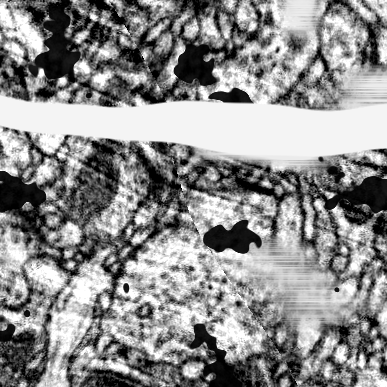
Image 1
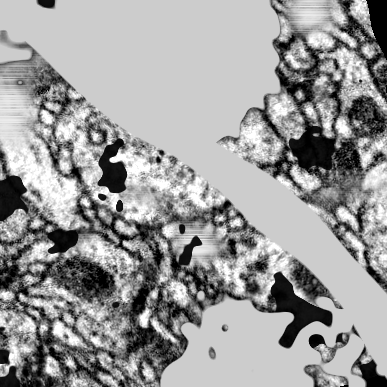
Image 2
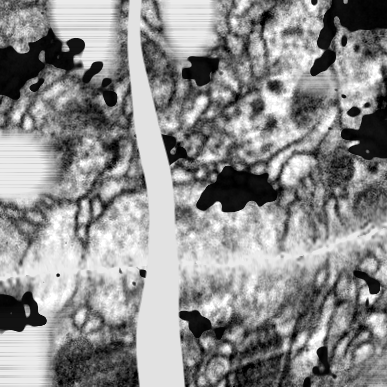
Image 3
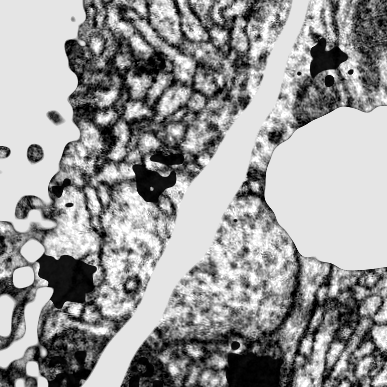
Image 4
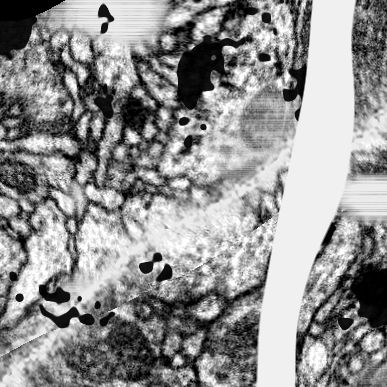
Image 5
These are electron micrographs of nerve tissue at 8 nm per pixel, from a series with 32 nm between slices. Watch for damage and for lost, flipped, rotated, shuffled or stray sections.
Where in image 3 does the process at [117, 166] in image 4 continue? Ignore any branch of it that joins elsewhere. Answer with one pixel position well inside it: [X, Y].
[109, 188]

